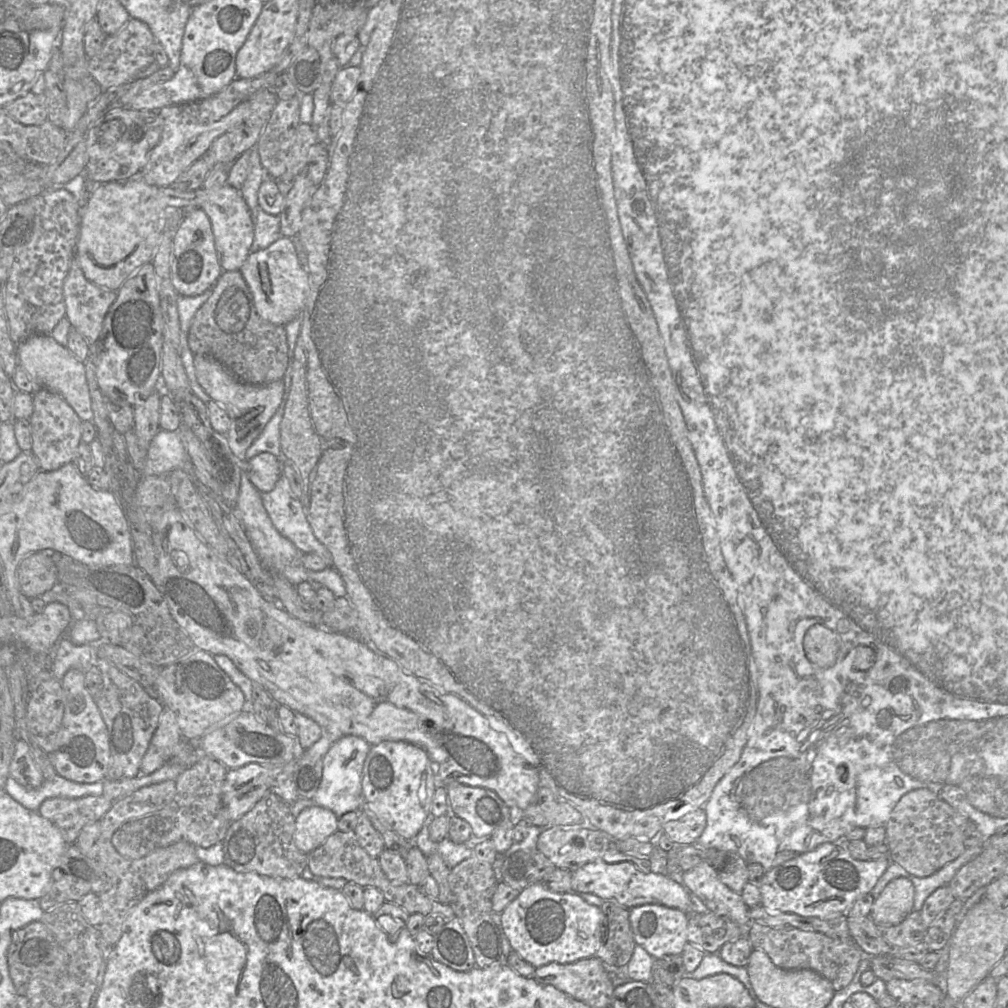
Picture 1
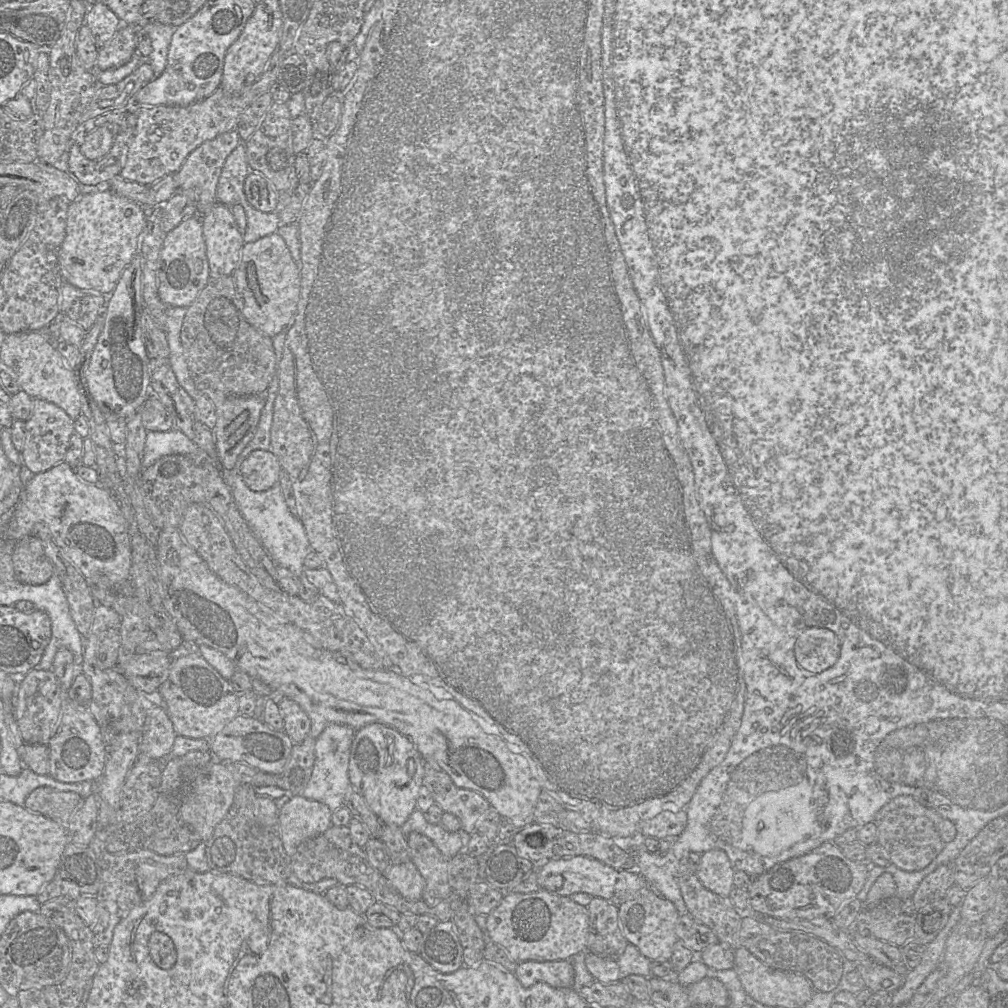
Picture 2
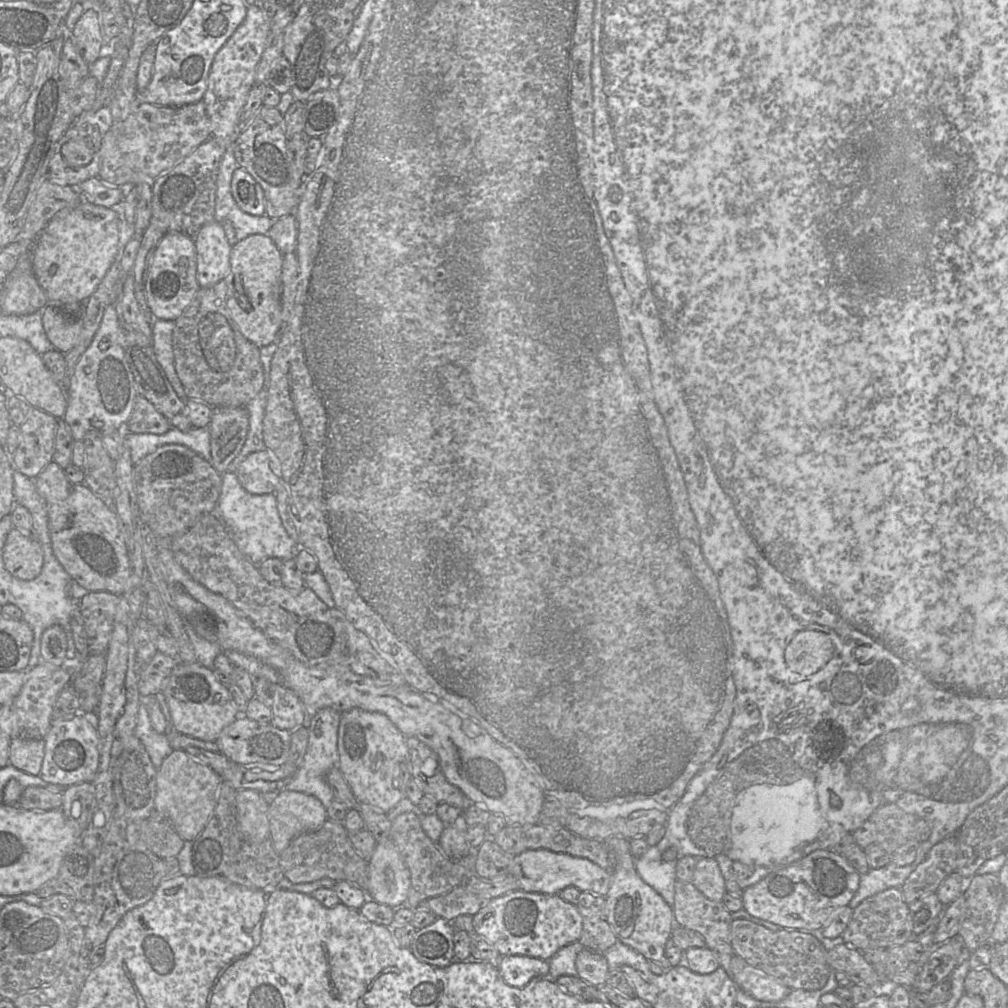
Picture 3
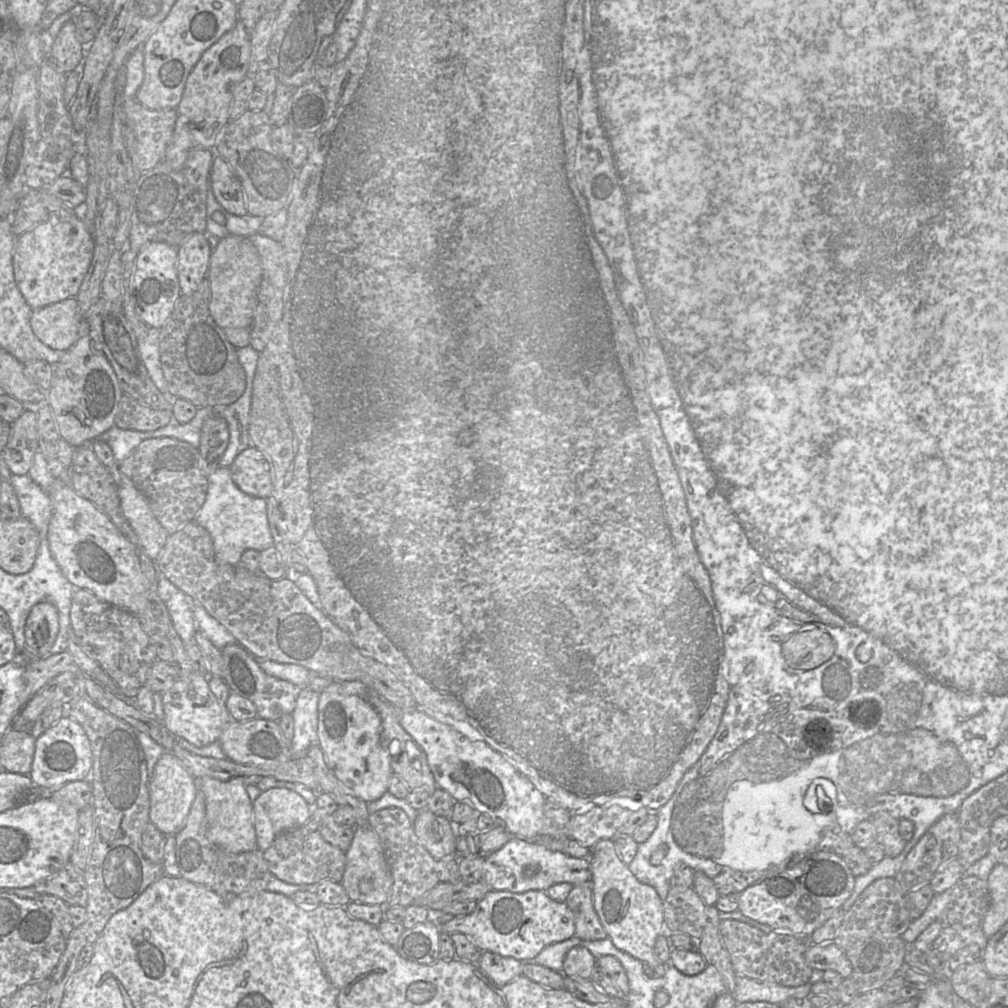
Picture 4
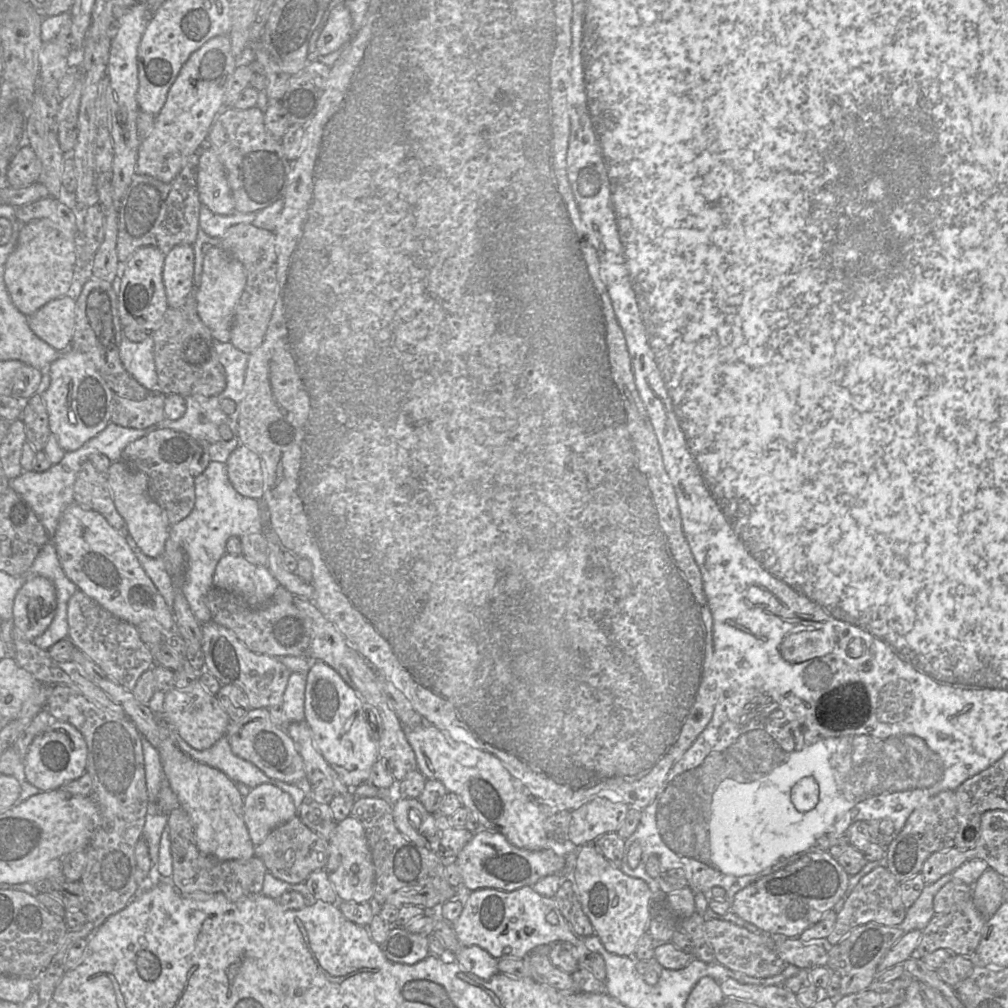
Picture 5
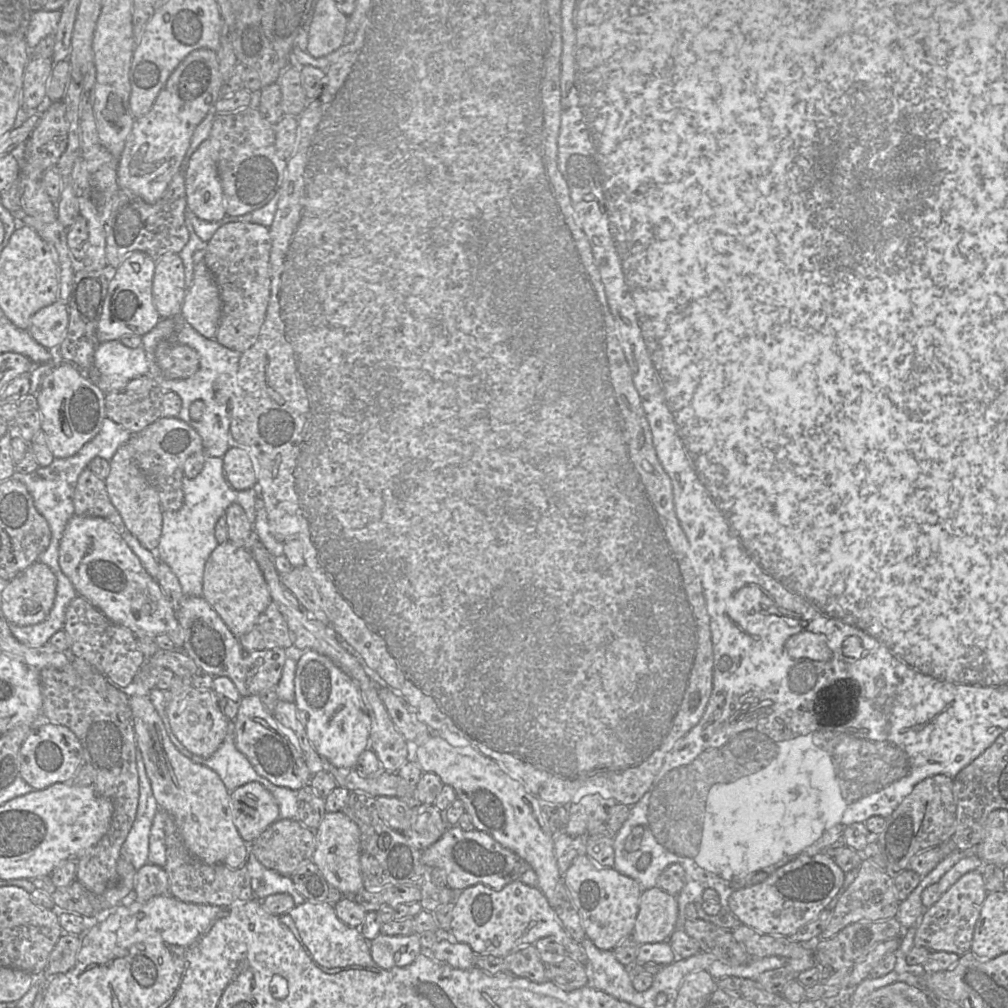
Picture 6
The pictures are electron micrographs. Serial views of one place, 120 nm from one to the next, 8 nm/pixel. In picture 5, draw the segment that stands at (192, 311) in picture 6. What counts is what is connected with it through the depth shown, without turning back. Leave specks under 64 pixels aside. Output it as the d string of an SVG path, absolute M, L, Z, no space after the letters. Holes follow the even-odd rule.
M221 247L210 248L204 255L201 284L195 293L196 309L200 320L217 342L229 342L235 309L245 288L246 279L242 263L232 258Z

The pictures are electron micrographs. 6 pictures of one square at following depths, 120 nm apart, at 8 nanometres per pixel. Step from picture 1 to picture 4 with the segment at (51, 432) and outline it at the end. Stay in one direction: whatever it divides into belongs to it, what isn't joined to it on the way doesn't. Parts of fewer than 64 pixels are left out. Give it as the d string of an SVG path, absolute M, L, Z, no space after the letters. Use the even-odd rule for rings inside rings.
M25 409L11 424L11 434L3 458L13 475L27 475L38 449L37 413Z

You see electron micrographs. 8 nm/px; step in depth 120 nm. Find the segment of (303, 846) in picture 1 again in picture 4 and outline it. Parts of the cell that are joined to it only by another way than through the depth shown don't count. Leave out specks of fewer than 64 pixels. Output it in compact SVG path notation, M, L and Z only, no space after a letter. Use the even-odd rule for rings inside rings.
M271 788L253 801L253 822L258 849L265 851L284 831L311 820L312 806L288 788Z

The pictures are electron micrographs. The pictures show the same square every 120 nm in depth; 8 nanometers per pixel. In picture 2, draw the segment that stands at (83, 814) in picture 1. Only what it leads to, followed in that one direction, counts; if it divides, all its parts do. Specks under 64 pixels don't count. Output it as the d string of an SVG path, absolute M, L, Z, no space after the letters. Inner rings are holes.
M39 787L25 799L24 807L46 816L67 829L70 817L83 804L84 798L74 792Z

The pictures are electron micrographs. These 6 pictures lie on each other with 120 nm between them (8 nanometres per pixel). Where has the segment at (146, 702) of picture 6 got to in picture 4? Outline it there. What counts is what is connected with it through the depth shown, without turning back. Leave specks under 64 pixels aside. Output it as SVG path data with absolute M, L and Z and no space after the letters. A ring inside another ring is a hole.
M203 776L195 778L197 791L205 796L206 835L210 842L227 852L238 854L259 850L253 822L253 801L239 780L220 781Z

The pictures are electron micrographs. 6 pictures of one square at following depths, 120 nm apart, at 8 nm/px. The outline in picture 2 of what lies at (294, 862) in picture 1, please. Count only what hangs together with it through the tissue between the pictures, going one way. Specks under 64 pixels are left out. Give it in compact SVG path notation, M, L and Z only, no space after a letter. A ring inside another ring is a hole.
M240 784L233 803L223 820L215 827L205 843L205 856L209 872L226 873L261 884L285 884L290 875L291 856L284 847L278 825L264 826L254 815L257 794L249 784Z

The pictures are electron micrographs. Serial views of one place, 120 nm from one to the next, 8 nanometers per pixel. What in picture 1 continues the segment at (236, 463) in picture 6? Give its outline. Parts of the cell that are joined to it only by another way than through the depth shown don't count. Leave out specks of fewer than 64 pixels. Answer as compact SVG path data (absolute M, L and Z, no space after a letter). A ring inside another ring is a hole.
M260 453L246 464L246 474L260 493L274 489L282 474L282 465L271 453Z

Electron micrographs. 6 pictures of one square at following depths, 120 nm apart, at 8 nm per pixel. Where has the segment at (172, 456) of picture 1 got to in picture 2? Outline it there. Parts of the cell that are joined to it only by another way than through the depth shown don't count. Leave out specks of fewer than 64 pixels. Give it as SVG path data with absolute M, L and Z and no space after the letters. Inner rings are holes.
M174 427L173 429L165 432L161 431L148 431L146 435L146 440L145 440L145 447L144 447L144 453L143 453L143 458L141 460L141 466L142 470L151 466L155 461L157 461L159 458L171 454L181 454L185 455L188 457L191 457L195 462L206 462L208 460L214 460L214 459L209 459L208 455L201 450L198 446L196 446L184 433L182 433L179 429Z

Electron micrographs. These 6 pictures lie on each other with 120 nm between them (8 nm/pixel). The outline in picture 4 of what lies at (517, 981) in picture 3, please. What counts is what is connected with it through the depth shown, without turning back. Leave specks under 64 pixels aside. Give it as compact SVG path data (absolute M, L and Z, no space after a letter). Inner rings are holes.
M482 952L477 963L480 971L495 985L502 986L522 975L523 962L493 952Z

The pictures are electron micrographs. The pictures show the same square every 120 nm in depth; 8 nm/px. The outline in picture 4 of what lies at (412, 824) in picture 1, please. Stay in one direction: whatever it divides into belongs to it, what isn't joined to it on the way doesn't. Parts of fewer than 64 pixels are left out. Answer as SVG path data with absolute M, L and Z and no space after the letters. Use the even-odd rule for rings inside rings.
M333 682L319 694L319 746L328 767L356 796L373 802L388 791L393 771L390 755L381 744L382 720L366 697L346 694L339 682Z

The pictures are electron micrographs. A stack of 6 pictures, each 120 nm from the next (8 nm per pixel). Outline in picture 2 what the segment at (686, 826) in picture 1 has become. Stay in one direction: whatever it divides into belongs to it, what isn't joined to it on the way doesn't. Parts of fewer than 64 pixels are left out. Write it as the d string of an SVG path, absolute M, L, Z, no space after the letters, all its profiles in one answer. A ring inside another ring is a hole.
M685 810L678 812L663 811L652 819L642 823L640 838L654 837L657 839L673 836L678 837L687 825Z

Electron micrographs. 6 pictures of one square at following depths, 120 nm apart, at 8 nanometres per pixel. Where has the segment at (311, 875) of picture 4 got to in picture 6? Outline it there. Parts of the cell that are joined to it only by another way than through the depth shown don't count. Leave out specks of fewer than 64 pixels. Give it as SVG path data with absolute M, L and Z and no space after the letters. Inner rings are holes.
M295 819L278 820L252 843L251 852L266 868L291 877L299 865L311 860L315 832Z

